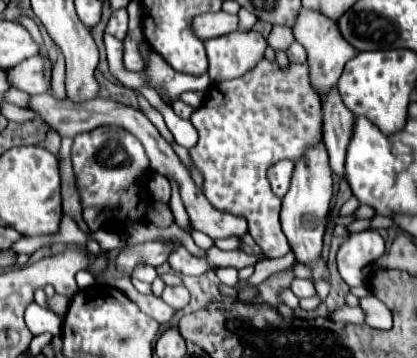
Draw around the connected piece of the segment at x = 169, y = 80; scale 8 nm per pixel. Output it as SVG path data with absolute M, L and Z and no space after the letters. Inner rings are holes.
M104 34L104 44L108 52L108 64L110 72L124 84L124 86L150 86L160 96L166 98L166 104L172 106L180 98L182 92L188 90L208 90L212 86L208 74L204 76L186 76L182 72L176 72L170 68L170 64L164 62L164 58L158 52L150 49L148 52L148 66L142 72L128 72L122 64L122 58L118 52L122 52L122 42L110 34Z

